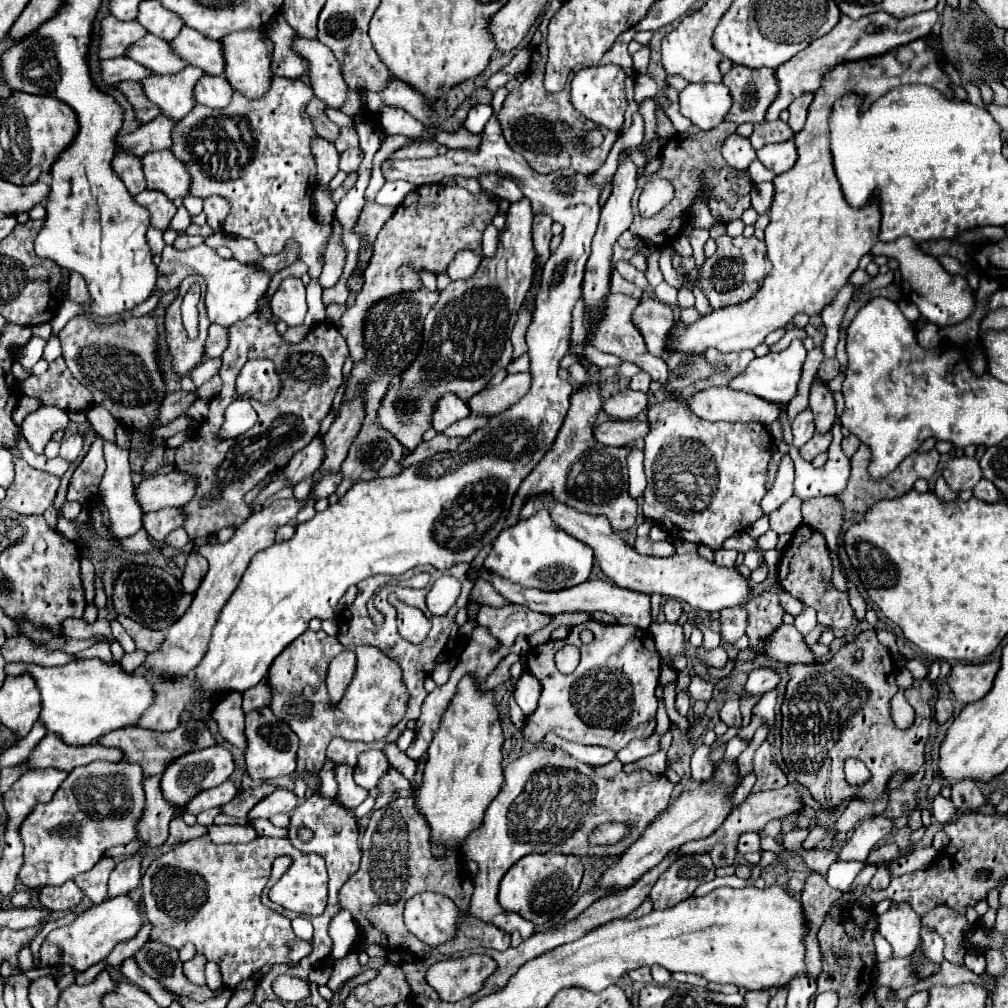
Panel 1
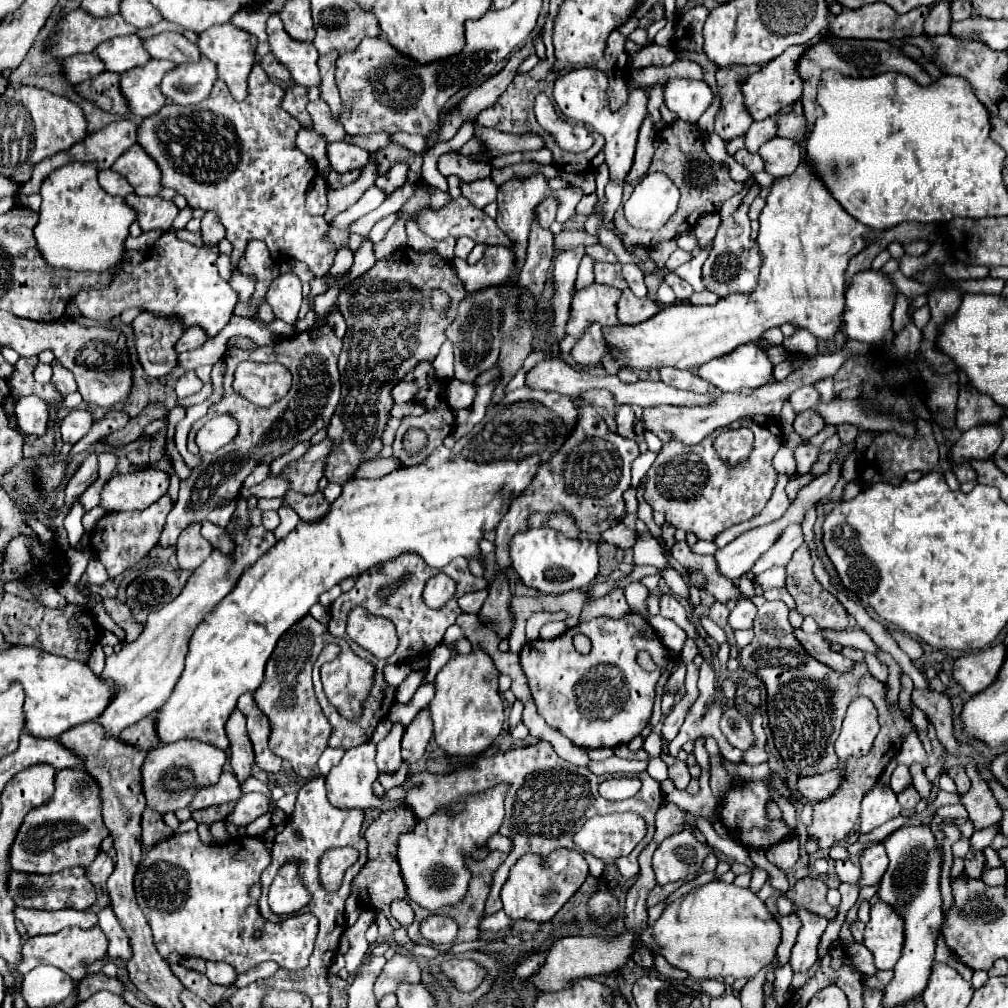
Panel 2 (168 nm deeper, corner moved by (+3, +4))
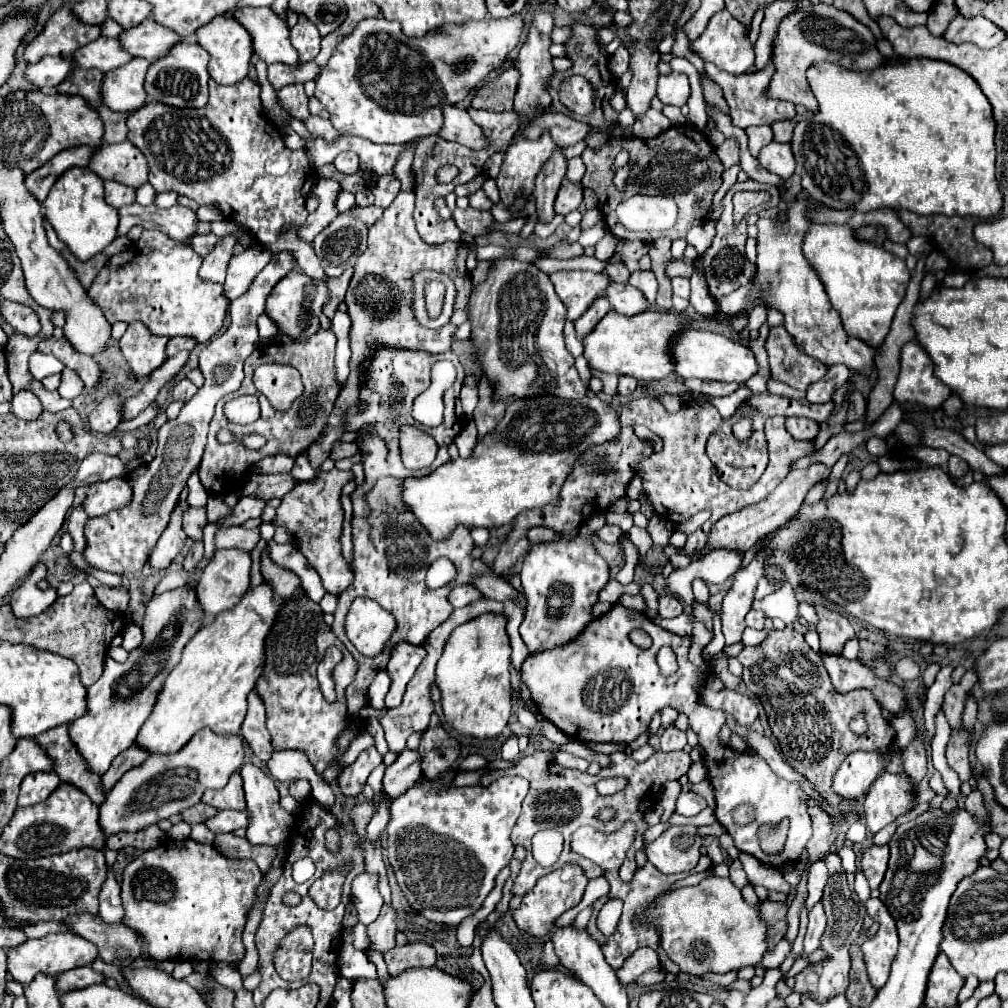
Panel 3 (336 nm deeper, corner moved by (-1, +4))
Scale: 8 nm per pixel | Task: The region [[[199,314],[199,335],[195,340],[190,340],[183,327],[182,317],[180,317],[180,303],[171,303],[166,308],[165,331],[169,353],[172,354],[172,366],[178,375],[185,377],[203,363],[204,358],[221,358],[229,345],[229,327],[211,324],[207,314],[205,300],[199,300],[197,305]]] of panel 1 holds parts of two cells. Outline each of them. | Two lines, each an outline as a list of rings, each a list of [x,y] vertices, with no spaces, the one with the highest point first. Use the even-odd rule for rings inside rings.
[[[204,299],[199,300],[197,307],[199,314],[199,335],[195,340],[190,340],[187,336],[186,330],[183,327],[182,317],[180,317],[180,303],[171,303],[171,305],[166,308],[165,331],[167,347],[169,353],[172,354],[172,366],[174,371],[182,377],[189,375],[189,373],[196,368],[196,366],[200,366],[205,358],[206,341],[208,340],[211,322],[207,314]]]
[[[211,324],[206,341],[205,358],[221,358],[229,345],[229,327]]]

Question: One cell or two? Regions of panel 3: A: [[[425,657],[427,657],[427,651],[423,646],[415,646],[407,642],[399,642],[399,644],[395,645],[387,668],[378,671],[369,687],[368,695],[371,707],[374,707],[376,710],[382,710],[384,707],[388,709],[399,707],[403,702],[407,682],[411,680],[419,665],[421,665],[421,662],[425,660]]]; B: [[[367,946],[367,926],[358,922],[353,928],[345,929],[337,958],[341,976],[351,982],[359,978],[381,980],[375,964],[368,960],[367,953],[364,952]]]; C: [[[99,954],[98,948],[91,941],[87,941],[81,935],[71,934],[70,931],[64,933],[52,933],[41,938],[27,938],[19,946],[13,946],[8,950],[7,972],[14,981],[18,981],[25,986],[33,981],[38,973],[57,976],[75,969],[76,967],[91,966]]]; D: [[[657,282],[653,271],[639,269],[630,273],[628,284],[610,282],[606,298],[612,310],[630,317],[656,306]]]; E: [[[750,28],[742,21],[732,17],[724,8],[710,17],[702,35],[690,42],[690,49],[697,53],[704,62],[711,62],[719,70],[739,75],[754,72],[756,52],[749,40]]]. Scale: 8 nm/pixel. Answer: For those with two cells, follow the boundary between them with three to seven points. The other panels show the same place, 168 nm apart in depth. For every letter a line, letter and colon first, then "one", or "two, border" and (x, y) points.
A: two, border (386, 668), (390, 677), (390, 684), (383, 700), (386, 706)
B: two, border (353, 928), (353, 944), (363, 951)
C: one
D: two, border (628, 284), (634, 286), (651, 306)
E: one

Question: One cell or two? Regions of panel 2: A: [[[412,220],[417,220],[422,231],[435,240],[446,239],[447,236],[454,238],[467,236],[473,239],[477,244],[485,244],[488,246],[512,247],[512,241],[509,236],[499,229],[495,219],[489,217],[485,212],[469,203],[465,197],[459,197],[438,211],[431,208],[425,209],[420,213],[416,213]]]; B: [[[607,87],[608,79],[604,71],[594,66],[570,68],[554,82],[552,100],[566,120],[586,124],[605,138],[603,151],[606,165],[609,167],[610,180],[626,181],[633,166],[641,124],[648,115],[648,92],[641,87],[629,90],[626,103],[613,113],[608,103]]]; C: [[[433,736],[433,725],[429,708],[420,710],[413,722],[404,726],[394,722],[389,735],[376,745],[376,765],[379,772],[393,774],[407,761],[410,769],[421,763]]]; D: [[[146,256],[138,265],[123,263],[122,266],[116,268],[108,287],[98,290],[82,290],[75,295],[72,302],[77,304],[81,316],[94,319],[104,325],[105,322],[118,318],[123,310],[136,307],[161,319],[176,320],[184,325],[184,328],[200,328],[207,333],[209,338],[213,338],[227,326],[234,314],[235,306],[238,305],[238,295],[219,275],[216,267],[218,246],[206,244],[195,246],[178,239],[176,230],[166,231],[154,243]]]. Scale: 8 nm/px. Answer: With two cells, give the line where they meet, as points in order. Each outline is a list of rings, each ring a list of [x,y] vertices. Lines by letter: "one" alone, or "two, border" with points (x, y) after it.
A: one
B: one
C: two, border (406, 726), (399, 744), (402, 760)
D: one

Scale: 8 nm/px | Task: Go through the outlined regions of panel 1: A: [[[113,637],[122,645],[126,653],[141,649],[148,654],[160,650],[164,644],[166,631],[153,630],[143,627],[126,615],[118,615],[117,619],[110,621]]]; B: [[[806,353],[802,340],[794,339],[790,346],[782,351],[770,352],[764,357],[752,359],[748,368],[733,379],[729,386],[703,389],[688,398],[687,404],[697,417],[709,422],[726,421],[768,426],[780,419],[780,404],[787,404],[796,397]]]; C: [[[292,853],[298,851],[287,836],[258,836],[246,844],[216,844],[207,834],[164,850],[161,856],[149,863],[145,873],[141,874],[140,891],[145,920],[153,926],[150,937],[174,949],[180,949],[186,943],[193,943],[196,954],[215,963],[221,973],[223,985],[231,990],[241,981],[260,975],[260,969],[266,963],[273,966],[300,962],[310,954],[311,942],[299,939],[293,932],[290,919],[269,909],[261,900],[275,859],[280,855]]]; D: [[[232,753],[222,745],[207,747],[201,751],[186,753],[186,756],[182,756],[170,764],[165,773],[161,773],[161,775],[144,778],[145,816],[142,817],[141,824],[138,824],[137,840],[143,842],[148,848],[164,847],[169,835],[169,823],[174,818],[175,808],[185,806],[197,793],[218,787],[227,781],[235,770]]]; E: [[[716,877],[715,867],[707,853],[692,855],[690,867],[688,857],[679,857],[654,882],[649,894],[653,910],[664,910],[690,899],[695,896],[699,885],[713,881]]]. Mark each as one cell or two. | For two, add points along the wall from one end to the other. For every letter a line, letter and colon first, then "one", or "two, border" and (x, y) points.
A: two, border (116, 620), (127, 634), (137, 648)
B: two, border (729, 385), (731, 388), (744, 389), (761, 398), (780, 403)
C: one
D: two, border (161, 775), (161, 793), (176, 806)
E: one

